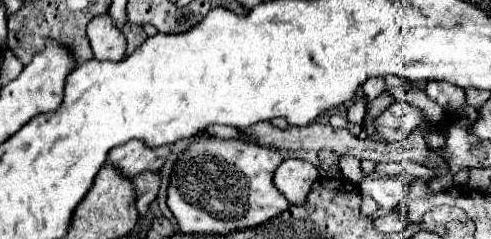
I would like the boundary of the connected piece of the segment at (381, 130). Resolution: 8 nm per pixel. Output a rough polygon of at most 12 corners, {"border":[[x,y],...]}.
{"border":[[392,102],[374,118],[376,134],[404,142],[422,122],[422,112],[406,102]]}

